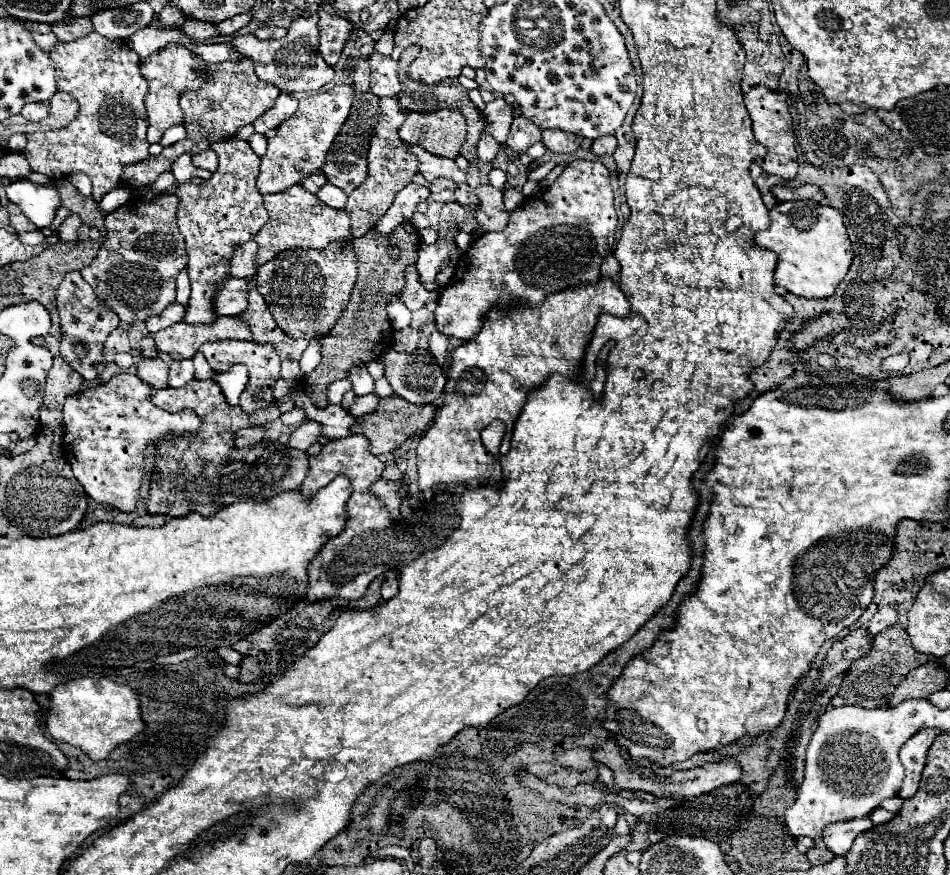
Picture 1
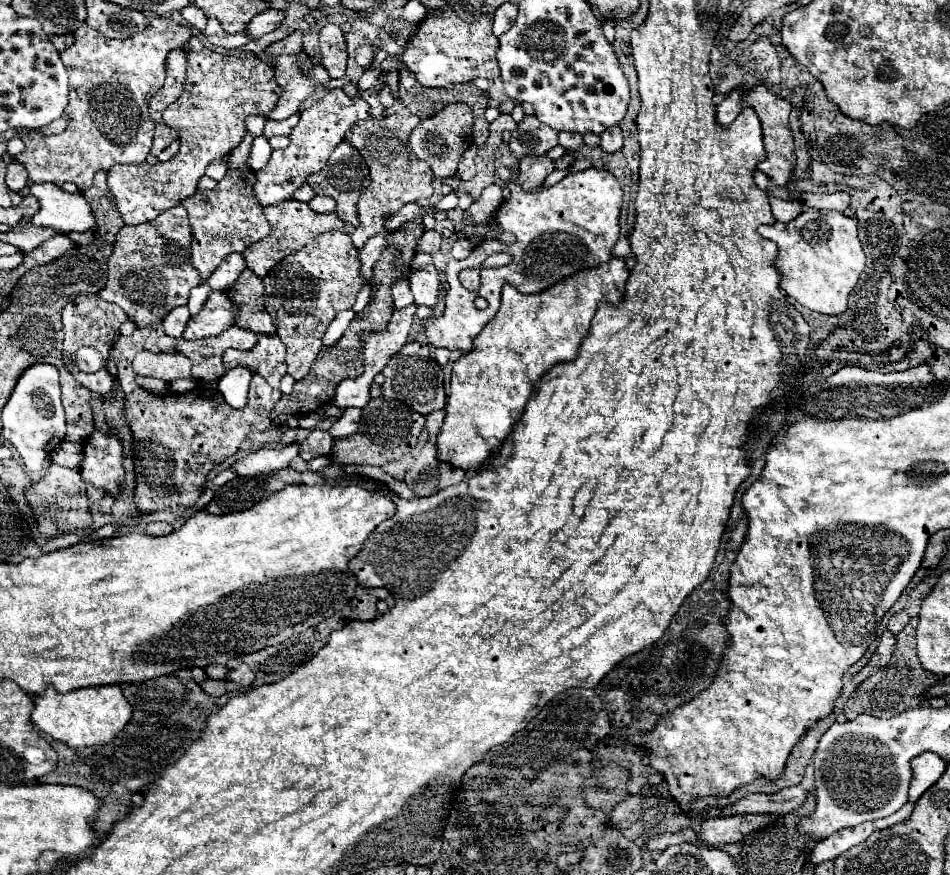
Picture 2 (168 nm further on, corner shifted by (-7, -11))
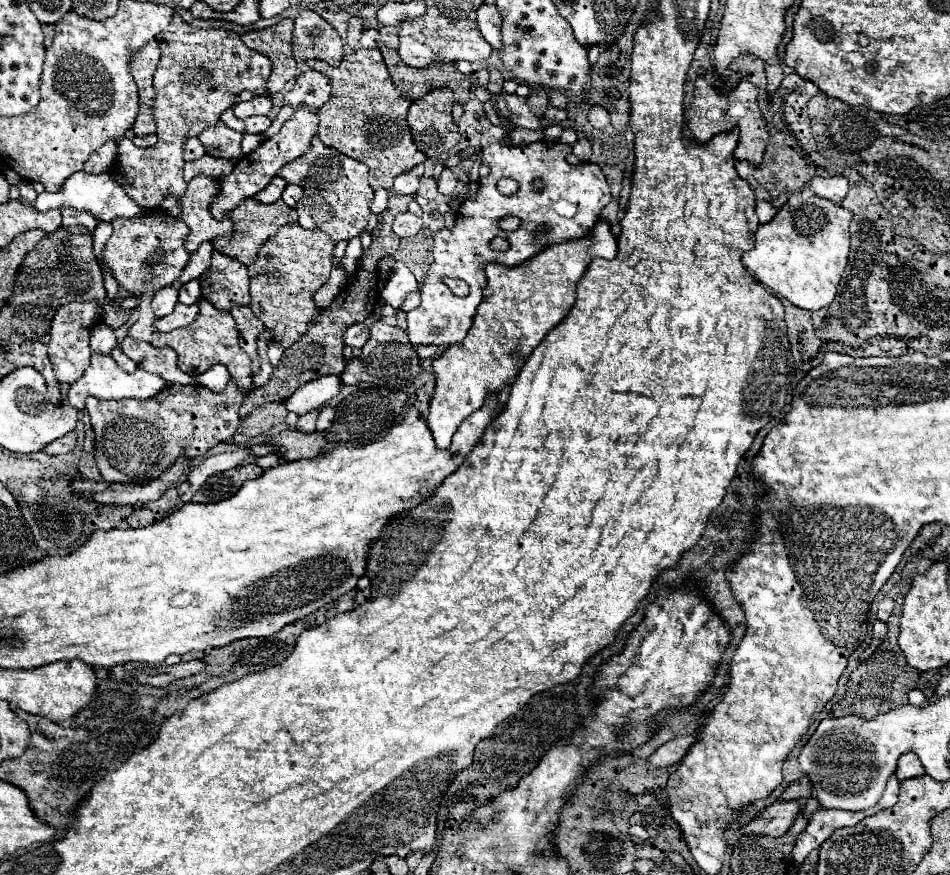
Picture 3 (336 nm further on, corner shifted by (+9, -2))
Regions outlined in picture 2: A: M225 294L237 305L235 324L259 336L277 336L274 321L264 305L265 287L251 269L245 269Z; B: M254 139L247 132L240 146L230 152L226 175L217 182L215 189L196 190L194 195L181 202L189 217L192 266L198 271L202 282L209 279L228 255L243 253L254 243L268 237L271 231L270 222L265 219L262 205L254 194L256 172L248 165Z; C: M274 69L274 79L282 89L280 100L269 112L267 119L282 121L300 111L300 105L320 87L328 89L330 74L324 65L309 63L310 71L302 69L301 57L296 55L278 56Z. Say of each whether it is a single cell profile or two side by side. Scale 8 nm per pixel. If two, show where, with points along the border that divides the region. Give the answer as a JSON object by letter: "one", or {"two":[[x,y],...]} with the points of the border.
{"A":"one","B":"one","C":"one"}

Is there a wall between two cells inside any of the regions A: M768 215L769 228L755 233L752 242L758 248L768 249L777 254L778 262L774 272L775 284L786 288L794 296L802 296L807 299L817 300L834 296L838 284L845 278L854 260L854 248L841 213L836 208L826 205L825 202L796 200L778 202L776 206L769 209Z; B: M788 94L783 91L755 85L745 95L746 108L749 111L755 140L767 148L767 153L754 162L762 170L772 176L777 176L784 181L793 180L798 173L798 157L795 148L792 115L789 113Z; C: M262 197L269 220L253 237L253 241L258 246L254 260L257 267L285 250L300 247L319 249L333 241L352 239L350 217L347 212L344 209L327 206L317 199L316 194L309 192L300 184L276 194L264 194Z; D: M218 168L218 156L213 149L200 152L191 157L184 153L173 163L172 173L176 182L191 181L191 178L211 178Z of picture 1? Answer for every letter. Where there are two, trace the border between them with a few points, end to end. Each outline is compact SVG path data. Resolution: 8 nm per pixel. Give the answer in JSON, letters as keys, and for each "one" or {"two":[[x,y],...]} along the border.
{"A":"one","B":"one","C":"one","D":{"two":[[192,157],[191,160],[194,164],[212,172]]}}

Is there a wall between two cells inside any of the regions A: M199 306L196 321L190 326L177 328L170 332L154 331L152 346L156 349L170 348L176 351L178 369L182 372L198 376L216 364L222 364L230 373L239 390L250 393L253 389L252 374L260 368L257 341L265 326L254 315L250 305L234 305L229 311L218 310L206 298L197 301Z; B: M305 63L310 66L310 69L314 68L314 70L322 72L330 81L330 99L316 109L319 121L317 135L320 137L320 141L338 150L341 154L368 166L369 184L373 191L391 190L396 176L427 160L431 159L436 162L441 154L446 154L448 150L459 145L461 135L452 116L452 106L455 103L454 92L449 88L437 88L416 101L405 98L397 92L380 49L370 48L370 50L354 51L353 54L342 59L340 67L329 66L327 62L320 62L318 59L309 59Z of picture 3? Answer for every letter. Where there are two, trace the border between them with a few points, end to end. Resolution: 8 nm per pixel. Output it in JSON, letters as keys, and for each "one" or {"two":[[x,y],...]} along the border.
{"A":{"two":[[229,311],[228,313],[235,321],[239,346],[251,360],[250,369],[253,372]]},"B":{"two":[[412,100],[407,111],[406,121],[415,145],[428,159]]}}

